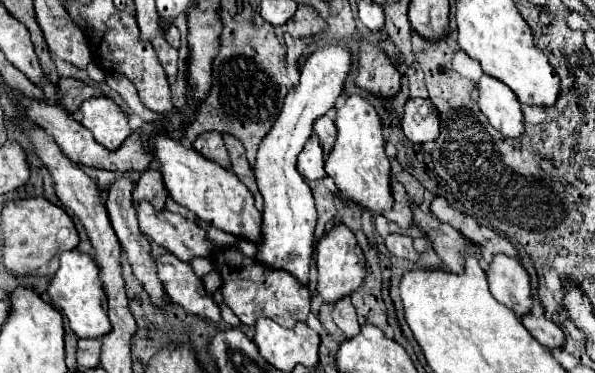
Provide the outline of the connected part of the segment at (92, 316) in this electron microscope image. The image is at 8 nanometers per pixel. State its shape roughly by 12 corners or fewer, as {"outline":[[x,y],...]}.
{"outline":[[79,250],[61,254],[53,306],[79,338],[111,330],[99,268]]}

